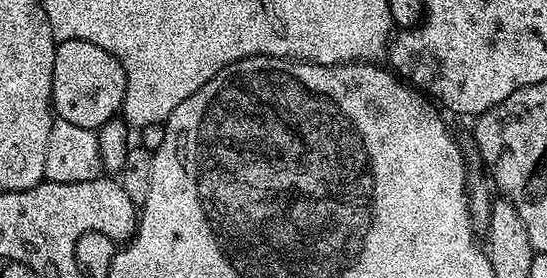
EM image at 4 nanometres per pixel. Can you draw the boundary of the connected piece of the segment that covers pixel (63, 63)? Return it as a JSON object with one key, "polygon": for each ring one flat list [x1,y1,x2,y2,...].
{"polygon":[[64,39,55,46,52,111,57,118,95,130,121,112,125,96,126,74,108,49,83,39]]}

